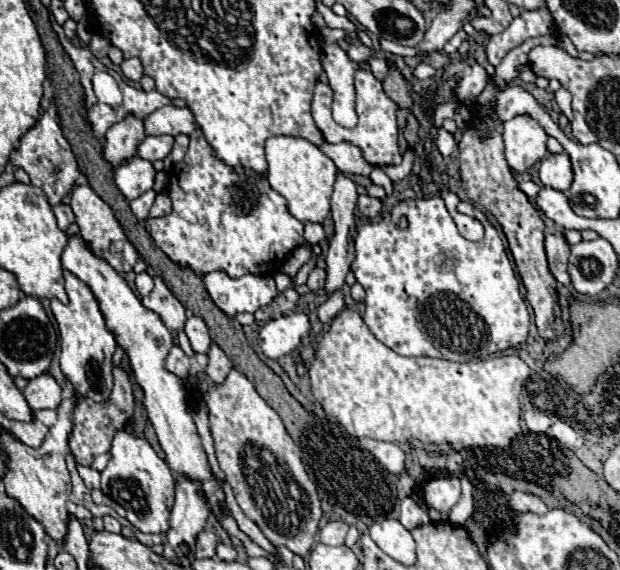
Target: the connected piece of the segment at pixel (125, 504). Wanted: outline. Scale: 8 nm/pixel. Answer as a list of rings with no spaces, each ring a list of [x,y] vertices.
[[[126,430],[116,432],[110,454],[112,458],[102,472],[100,488],[104,492],[104,504],[112,506],[118,516],[126,518],[136,530],[144,534],[166,534],[170,528],[168,518],[174,502],[170,498],[170,490],[174,490],[174,476],[168,464],[158,458],[148,440],[134,438]]]

